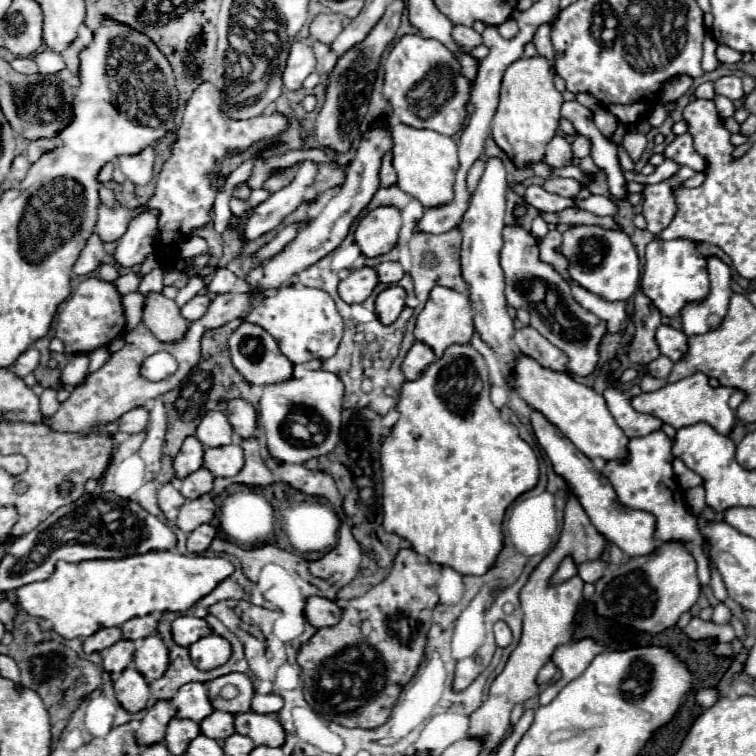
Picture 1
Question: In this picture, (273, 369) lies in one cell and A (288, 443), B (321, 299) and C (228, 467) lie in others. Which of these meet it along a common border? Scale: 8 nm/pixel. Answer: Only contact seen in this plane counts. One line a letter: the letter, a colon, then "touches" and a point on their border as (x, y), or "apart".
A: touches (277, 382)
B: touches (272, 338)
C: apart

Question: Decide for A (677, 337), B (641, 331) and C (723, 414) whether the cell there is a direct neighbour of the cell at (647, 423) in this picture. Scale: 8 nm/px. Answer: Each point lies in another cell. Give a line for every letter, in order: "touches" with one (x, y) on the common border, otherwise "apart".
A: apart
B: apart
C: touches (643, 412)

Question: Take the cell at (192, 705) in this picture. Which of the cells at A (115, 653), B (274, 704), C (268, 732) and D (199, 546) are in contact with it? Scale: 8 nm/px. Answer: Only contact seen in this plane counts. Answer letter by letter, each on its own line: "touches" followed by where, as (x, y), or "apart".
A: apart
B: apart
C: apart
D: apart

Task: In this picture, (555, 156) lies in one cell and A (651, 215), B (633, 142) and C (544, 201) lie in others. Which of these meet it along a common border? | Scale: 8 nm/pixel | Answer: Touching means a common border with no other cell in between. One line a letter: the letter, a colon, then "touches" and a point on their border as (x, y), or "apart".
A: apart
B: apart
C: apart

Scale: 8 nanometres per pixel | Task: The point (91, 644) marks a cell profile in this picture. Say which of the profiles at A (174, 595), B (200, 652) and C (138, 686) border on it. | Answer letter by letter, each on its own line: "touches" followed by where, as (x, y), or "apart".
A: touches (101, 628)
B: apart
C: apart

